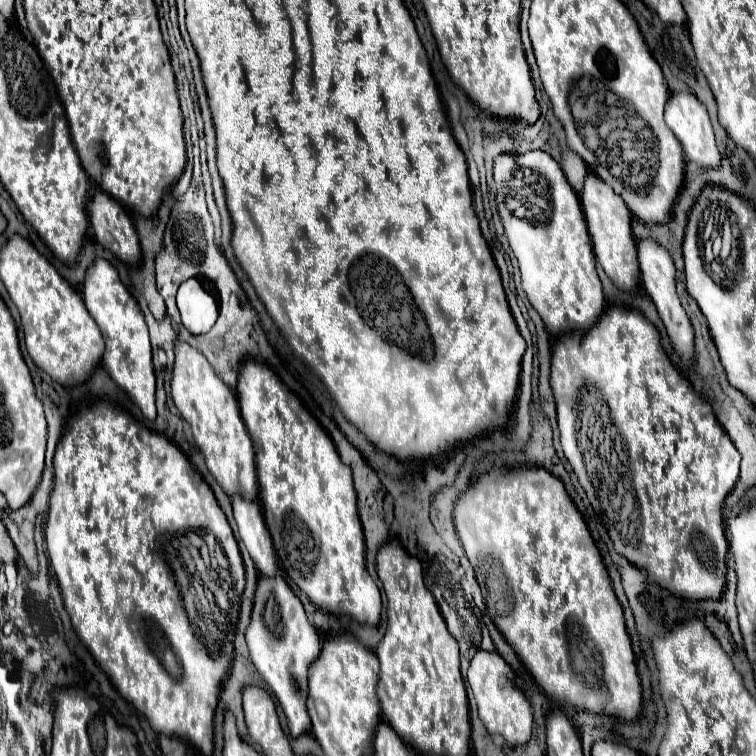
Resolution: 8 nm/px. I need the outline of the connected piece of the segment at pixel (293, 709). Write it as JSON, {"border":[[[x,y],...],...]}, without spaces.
{"border":[[[281,575],[261,577],[257,583],[257,597],[253,603],[253,615],[247,629],[247,645],[255,669],[263,681],[273,689],[293,737],[307,733],[311,729],[311,719],[307,713],[307,671],[311,663],[319,657],[321,641],[317,629],[309,623],[301,601],[289,589]]]}

